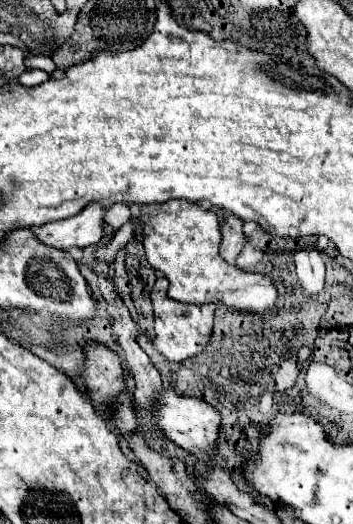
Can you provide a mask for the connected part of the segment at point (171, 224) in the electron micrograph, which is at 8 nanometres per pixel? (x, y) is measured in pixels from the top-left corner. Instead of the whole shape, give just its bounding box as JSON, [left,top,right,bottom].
[129,199,279,317]

